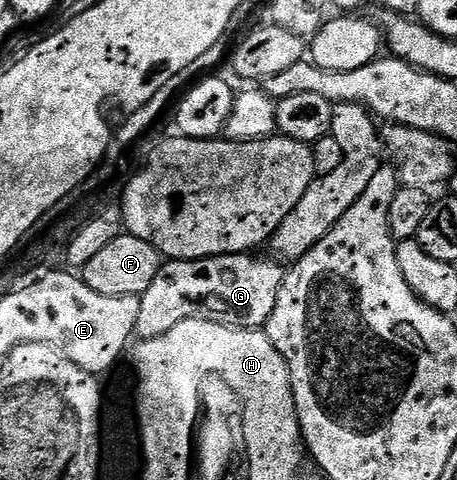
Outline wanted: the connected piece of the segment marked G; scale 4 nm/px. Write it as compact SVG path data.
M236 252L226 256L208 256L202 260L169 260L162 263L151 286L147 286L147 290L140 295L136 335L141 340L154 340L184 320L210 320L246 330L264 329L271 312L275 310L275 298L279 298L286 269L276 259L268 260L265 256L257 255L261 254Z

